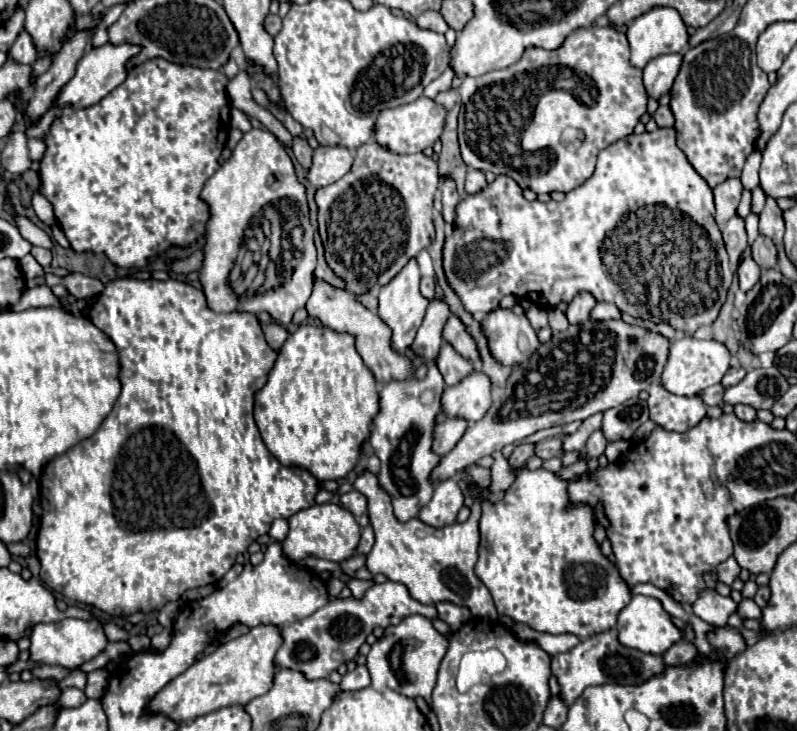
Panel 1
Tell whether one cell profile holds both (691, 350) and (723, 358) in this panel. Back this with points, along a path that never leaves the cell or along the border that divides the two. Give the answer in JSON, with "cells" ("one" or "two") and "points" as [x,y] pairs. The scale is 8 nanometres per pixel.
{"cells":"one","points":[[707,349]]}

